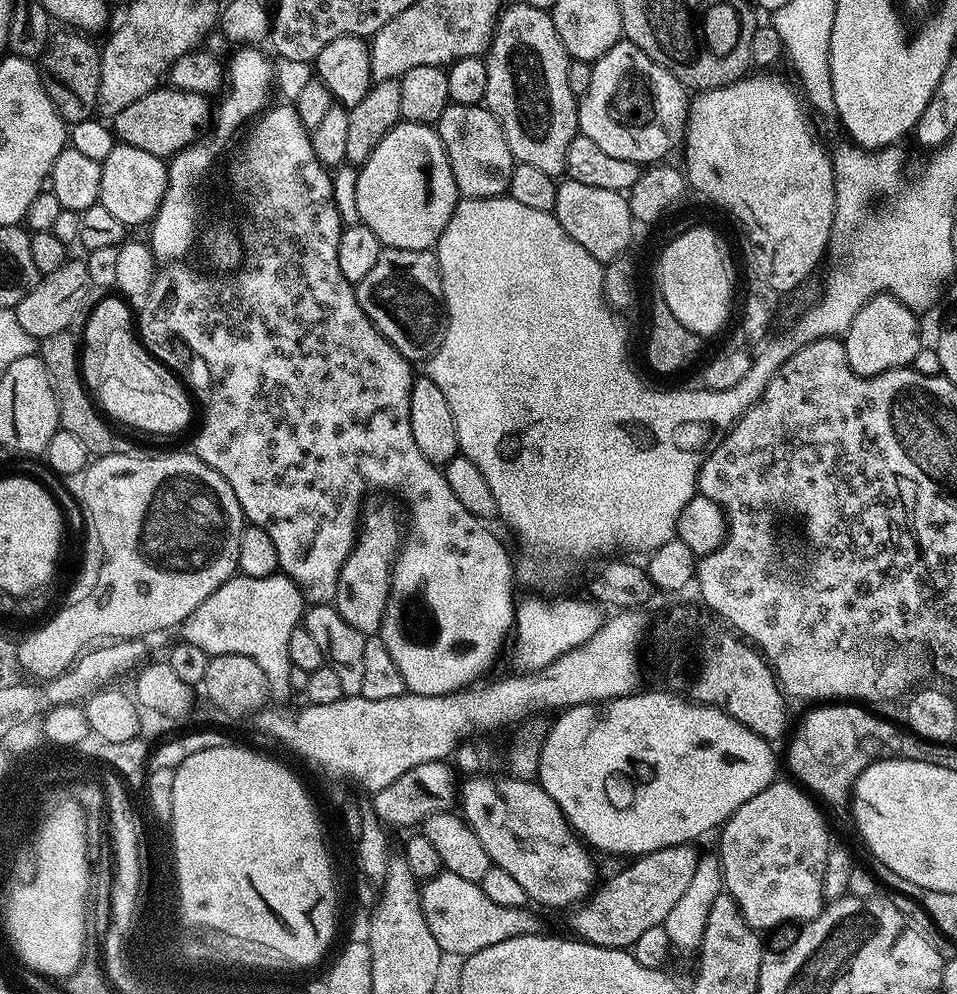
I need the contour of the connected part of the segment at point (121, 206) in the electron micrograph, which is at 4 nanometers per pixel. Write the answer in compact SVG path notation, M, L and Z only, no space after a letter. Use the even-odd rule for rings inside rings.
M116 142L110 154L101 163L101 168L100 204L125 226L147 225L159 210L162 198L166 194L167 163L159 156L146 154L146 150L138 150L138 146Z

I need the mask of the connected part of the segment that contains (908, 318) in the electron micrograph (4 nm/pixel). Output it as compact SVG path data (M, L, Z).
M887 294L870 298L858 314L854 314L854 322L850 322L848 331L842 337L846 362L850 362L852 371L860 376L873 376L891 368L909 367L914 354L918 354L922 346L916 320L917 313L911 312L898 298Z

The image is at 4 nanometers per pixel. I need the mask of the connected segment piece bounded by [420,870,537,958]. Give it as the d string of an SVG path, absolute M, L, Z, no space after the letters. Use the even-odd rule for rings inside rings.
M441 870L423 881L420 906L426 926L430 926L430 934L434 934L434 942L438 942L441 953L448 955L449 952L459 958L467 958L486 946L494 946L494 942L515 936L531 936L537 931L536 916L528 912L527 907L498 906L482 894L477 881L458 878L458 874L453 872Z

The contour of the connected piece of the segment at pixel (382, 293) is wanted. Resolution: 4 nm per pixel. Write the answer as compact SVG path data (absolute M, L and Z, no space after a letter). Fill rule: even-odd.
M384 248L370 274L354 287L358 306L398 354L410 362L424 362L438 350L444 337L446 309L435 251Z

